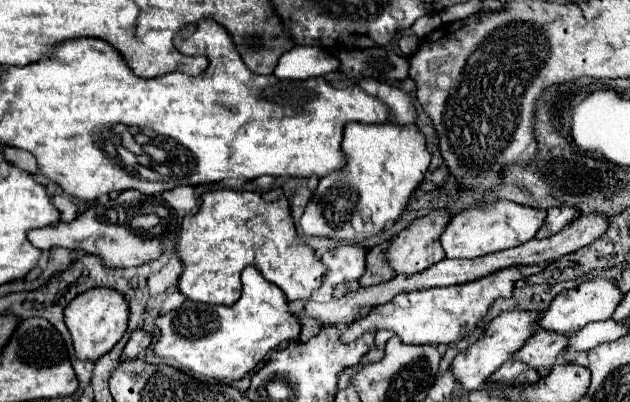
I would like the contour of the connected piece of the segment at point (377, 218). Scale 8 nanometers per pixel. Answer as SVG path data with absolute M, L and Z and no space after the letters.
M351 122L345 128L341 146L347 154L347 166L319 180L301 216L301 230L305 236L333 238L341 244L361 244L383 232L389 222L401 218L409 198L425 178L431 156L417 126L397 126L393 122Z

